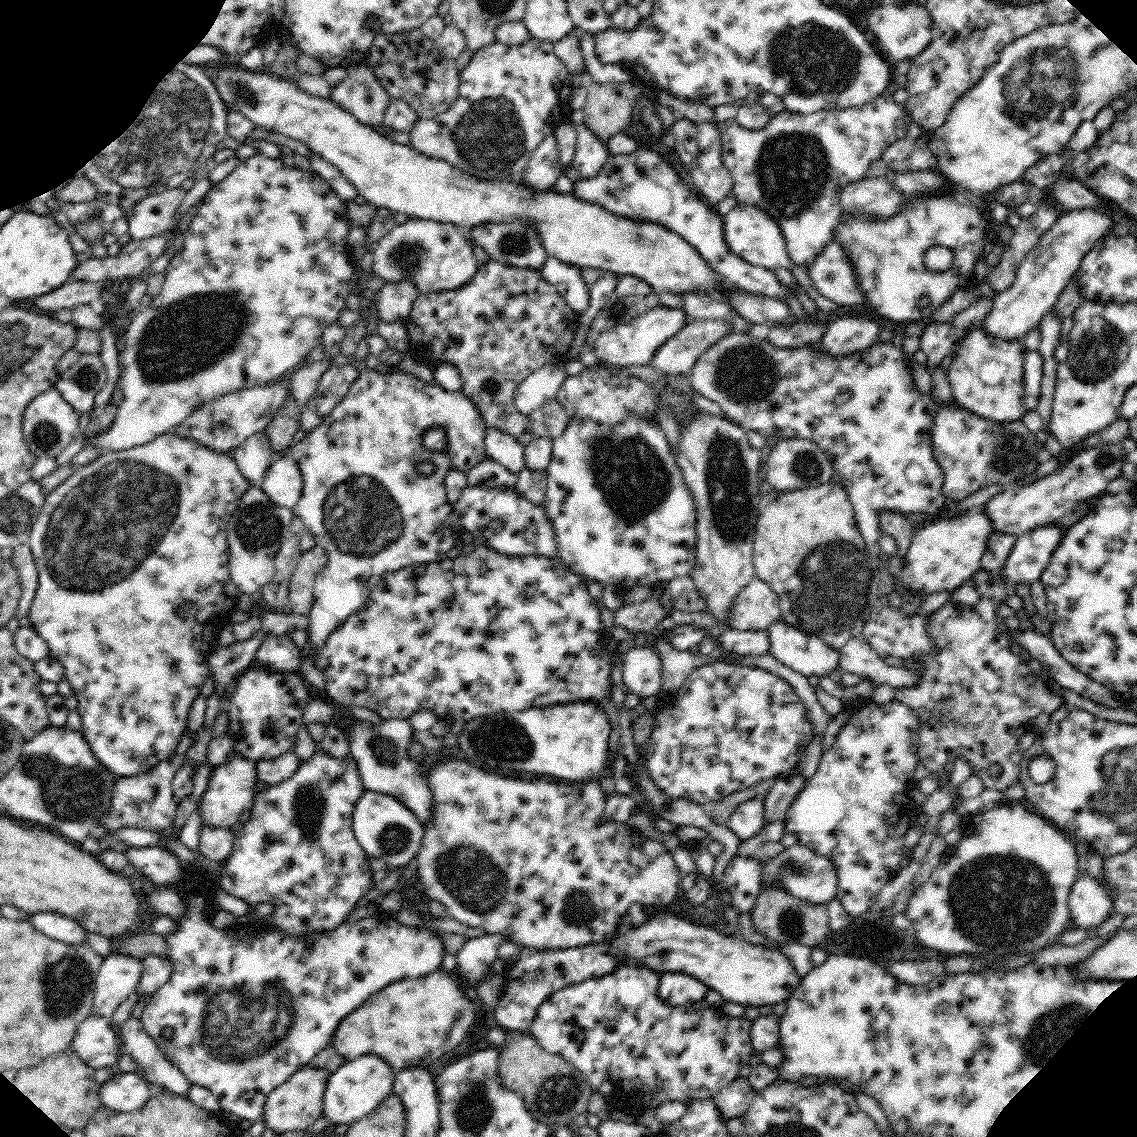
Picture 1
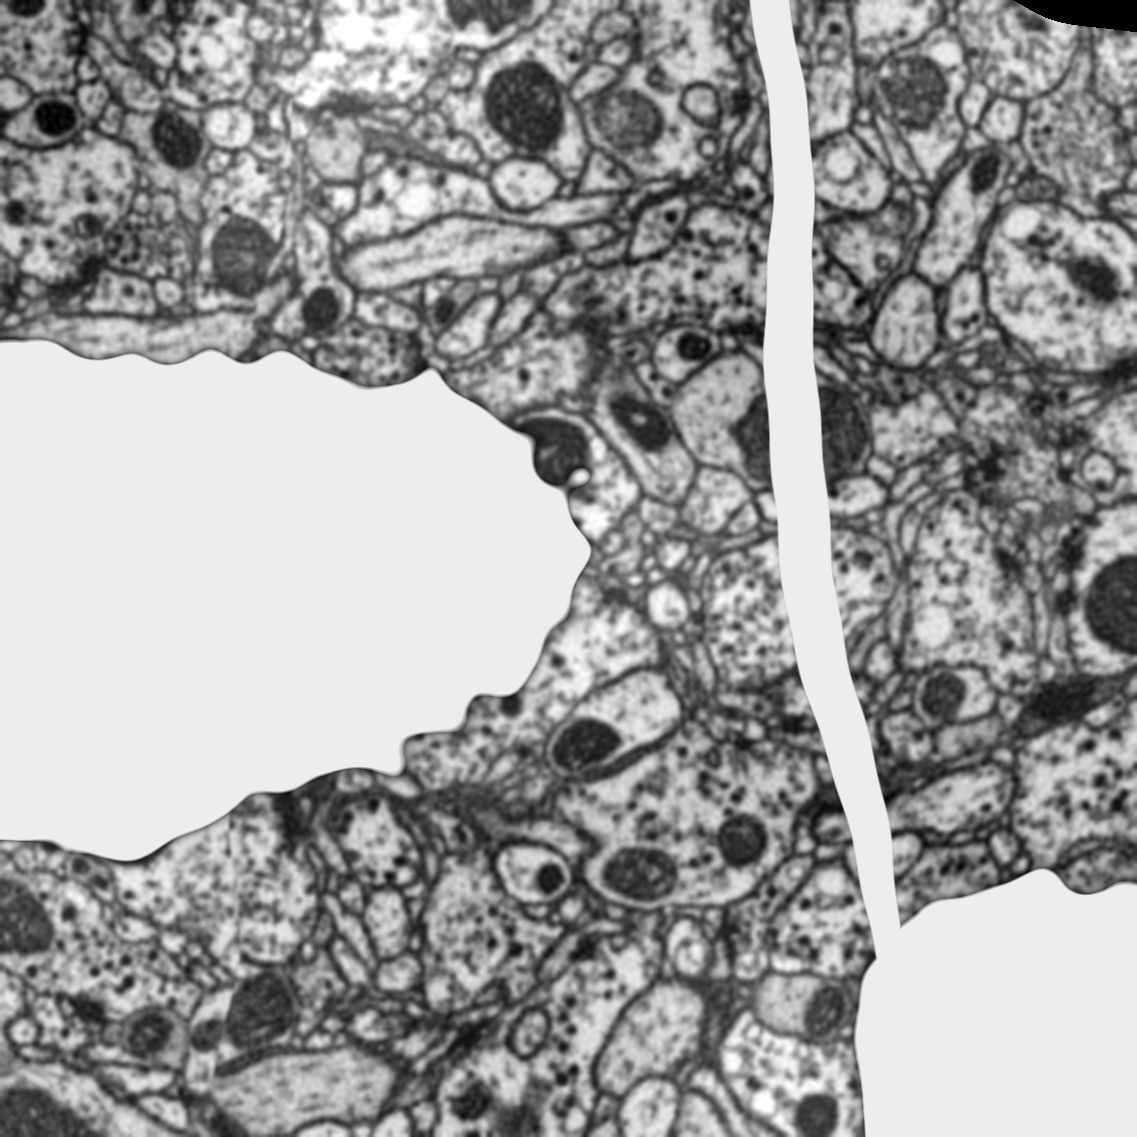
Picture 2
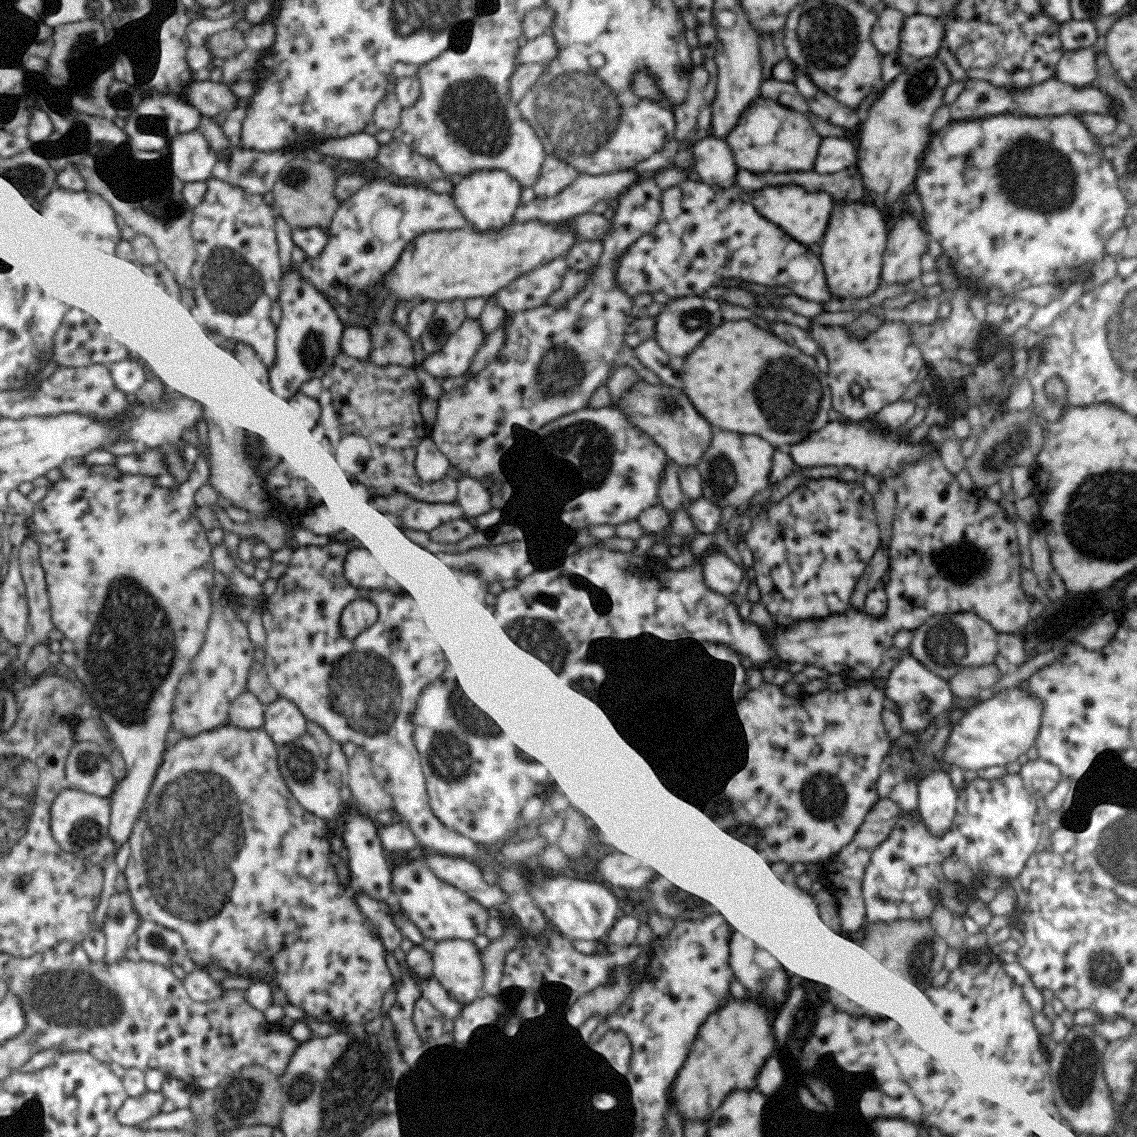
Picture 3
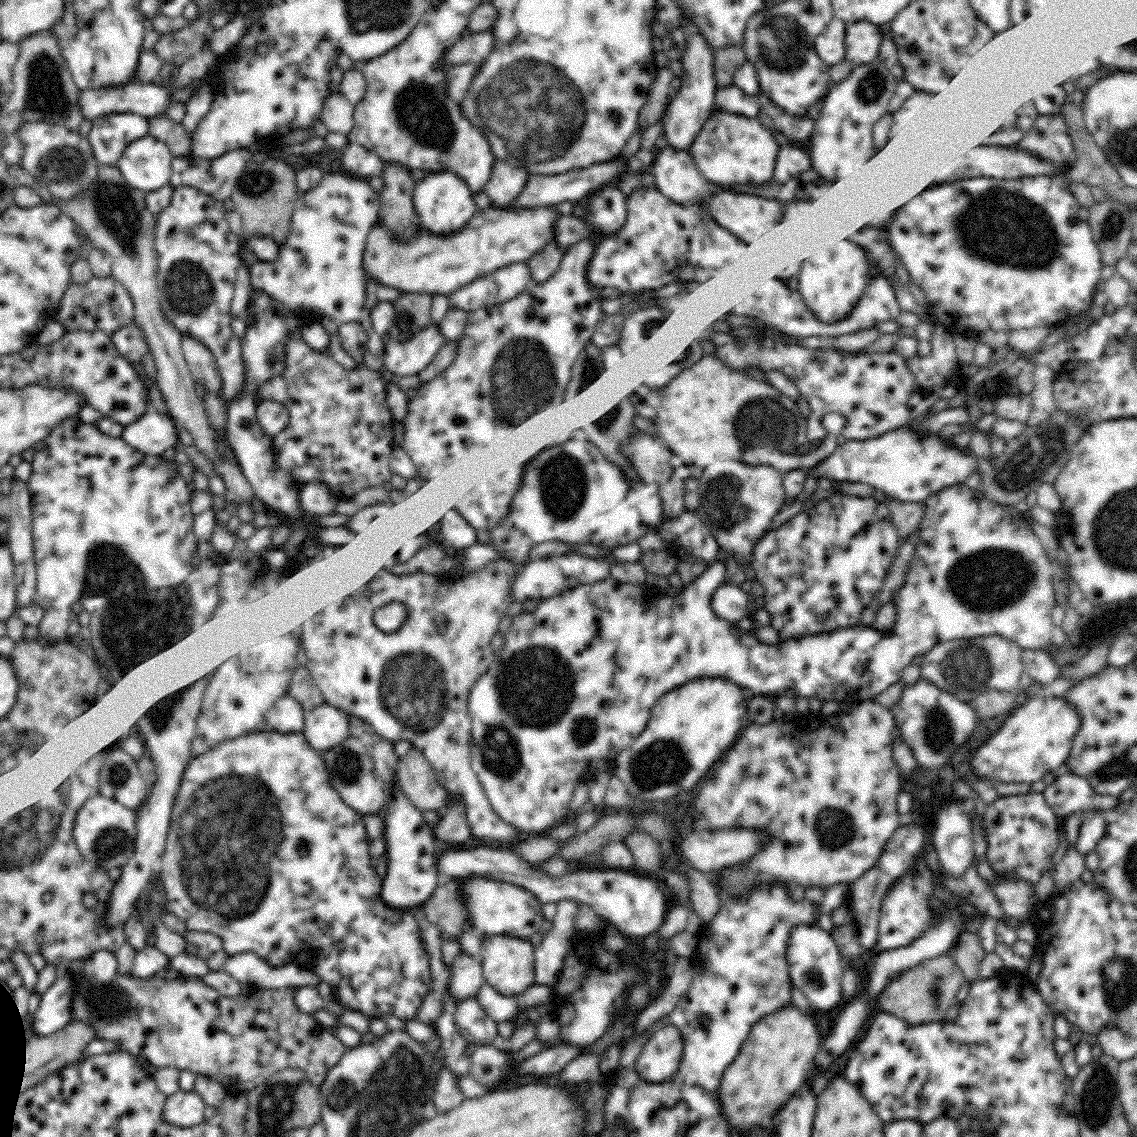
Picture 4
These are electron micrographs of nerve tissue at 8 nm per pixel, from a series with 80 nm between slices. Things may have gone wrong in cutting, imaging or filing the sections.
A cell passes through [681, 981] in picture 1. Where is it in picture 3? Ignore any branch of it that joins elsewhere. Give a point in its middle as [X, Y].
[937, 796]

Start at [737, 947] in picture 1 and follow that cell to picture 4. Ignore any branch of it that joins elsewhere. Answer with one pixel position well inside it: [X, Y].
[1036, 740]

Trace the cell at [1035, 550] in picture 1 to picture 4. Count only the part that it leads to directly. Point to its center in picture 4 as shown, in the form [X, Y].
[663, 242]

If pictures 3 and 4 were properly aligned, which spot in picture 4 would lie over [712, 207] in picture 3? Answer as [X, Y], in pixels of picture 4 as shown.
[672, 211]

